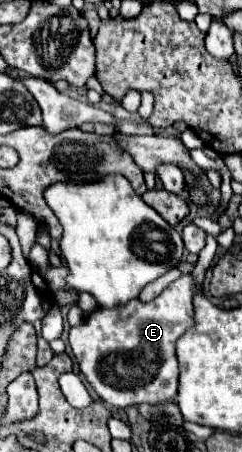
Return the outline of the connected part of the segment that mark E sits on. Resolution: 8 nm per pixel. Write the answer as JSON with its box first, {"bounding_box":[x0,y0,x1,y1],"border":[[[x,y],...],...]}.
{"bounding_box":[69,275,195,407],"border":[[[181,275],[175,283],[171,283],[157,299],[149,303],[141,303],[139,299],[129,301],[127,305],[115,309],[95,309],[85,317],[85,321],[69,331],[69,345],[79,363],[79,369],[87,383],[95,389],[95,393],[109,407],[129,407],[129,405],[157,405],[177,397],[179,387],[179,369],[175,355],[175,341],[193,325],[193,295],[195,285],[191,275]]]}

